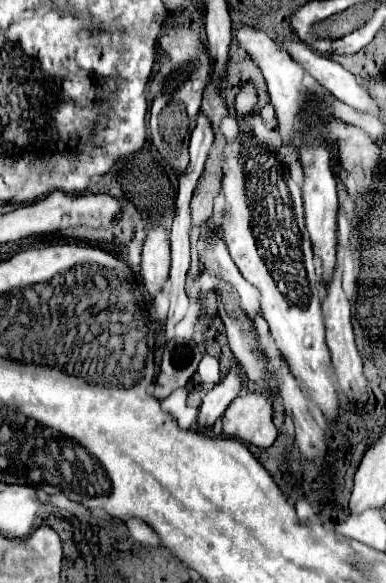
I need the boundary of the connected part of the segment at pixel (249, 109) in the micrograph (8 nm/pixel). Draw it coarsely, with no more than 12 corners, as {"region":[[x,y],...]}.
{"region":[[245,82],[235,96],[237,118],[247,118],[257,106],[257,92]]}

